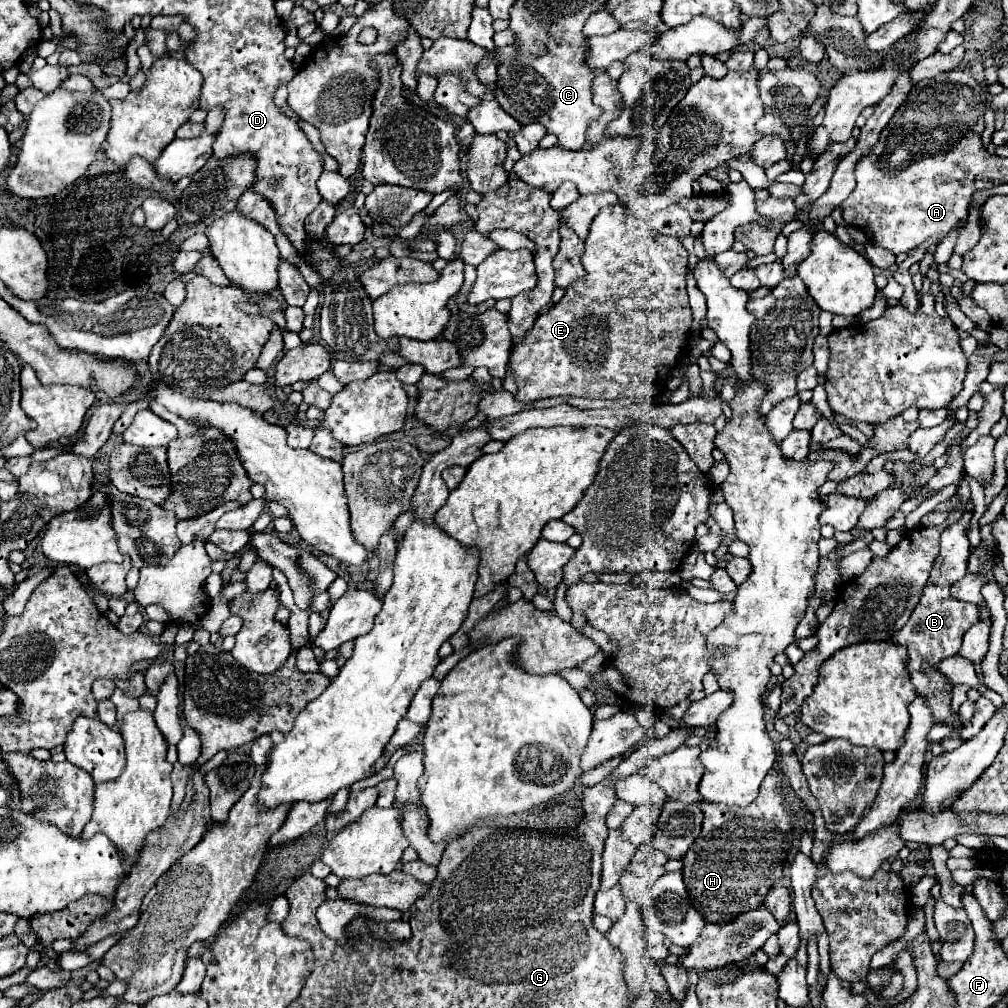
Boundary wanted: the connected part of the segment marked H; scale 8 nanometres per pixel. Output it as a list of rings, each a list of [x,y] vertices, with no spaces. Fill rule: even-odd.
[[[772,768],[760,786],[758,798],[746,808],[726,808],[722,804],[700,802],[704,824],[698,840],[682,856],[684,884],[694,908],[706,922],[722,924],[740,912],[754,910],[782,878],[788,852],[800,832],[794,822],[792,806],[784,798],[784,780]]]

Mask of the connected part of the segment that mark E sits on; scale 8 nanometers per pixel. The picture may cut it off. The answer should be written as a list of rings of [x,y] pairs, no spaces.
[[[624,206],[602,208],[592,220],[582,256],[586,276],[574,282],[564,298],[548,312],[536,318],[534,328],[526,334],[510,356],[510,368],[516,374],[520,402],[576,396],[576,398],[658,398],[664,390],[668,372],[686,354],[686,342],[692,330],[692,310],[686,292],[688,250],[678,238],[648,238],[646,222],[634,218]]]

